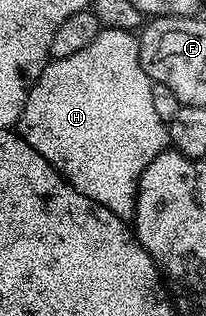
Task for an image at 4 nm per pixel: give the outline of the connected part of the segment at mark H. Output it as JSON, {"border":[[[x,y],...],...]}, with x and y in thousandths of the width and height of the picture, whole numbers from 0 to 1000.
{"border":[[[485,92],[481,108],[451,127],[451,139],[427,139],[417,152],[393,152],[393,165],[354,165],[354,177],[316,177],[233,193],[228,212],[199,228],[199,241],[160,266],[141,304],[121,316],[121,342],[102,354],[83,389],[83,411],[102,434],[155,462],[272,544],[306,560],[374,608],[432,620],[471,646],[529,658],[573,690],[602,696],[650,693],[655,684],[655,611],[675,604],[675,560],[723,532],[733,509],[820,462],[820,399],[762,367],[762,351],[743,345],[743,291],[733,288],[743,263],[728,241],[684,215],[684,177],[675,174],[675,123],[626,95],[524,95]]]}

